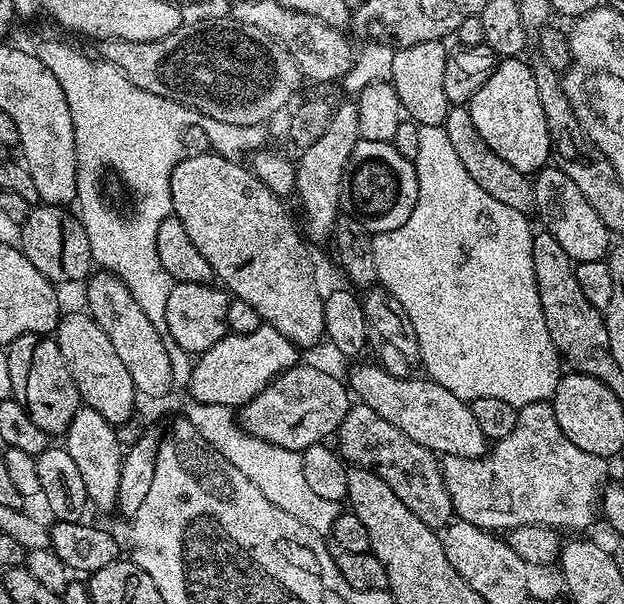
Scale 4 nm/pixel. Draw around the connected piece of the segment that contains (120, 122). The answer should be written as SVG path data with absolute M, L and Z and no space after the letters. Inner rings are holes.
M45 40L38 48L35 55L55 79L59 86L63 86L63 94L67 94L67 106L71 106L71 122L75 126L75 146L77 147L77 199L76 207L81 207L79 219L83 230L87 230L87 242L91 242L91 254L93 263L98 269L115 274L127 286L131 292L131 298L139 302L143 314L155 326L159 338L163 338L163 347L167 349L167 358L171 362L171 374L173 386L177 390L188 389L189 379L193 373L193 360L190 353L185 352L171 338L171 330L167 330L167 298L174 286L174 279L167 270L163 270L163 262L159 262L159 254L155 250L155 238L159 232L159 226L165 221L166 216L173 215L173 203L171 202L171 174L175 166L185 156L183 146L183 134L185 127L191 122L190 109L185 108L179 102L159 98L159 94L151 94L147 90L139 90L115 66L106 64L100 58L88 60L81 52L60 44L57 40ZM110 168L117 172L117 176L129 187L133 195L134 212L130 216L120 216L111 205L105 201L101 193L101 175Z

